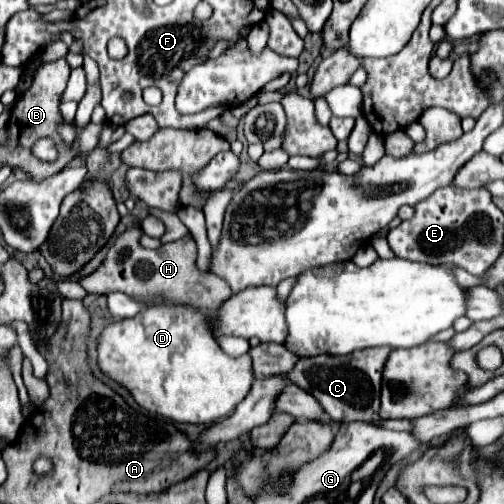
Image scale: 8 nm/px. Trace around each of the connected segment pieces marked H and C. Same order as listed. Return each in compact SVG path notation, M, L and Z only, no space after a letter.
M134 226L126 230L122 236L116 238L114 246L110 246L108 256L100 264L100 268L82 278L80 284L90 294L108 294L108 292L124 292L134 298L142 298L146 302L182 302L192 304L198 308L206 308L210 312L218 310L234 292L230 292L230 286L224 278L216 274L202 274L196 268L196 242L188 234L176 242L164 244L158 250L146 250L138 244L140 240L140 226Z
M364 348L346 356L310 356L300 358L288 378L308 390L324 408L324 412L338 424L350 422L380 422L380 382L382 382L382 366L390 354L390 348Z

